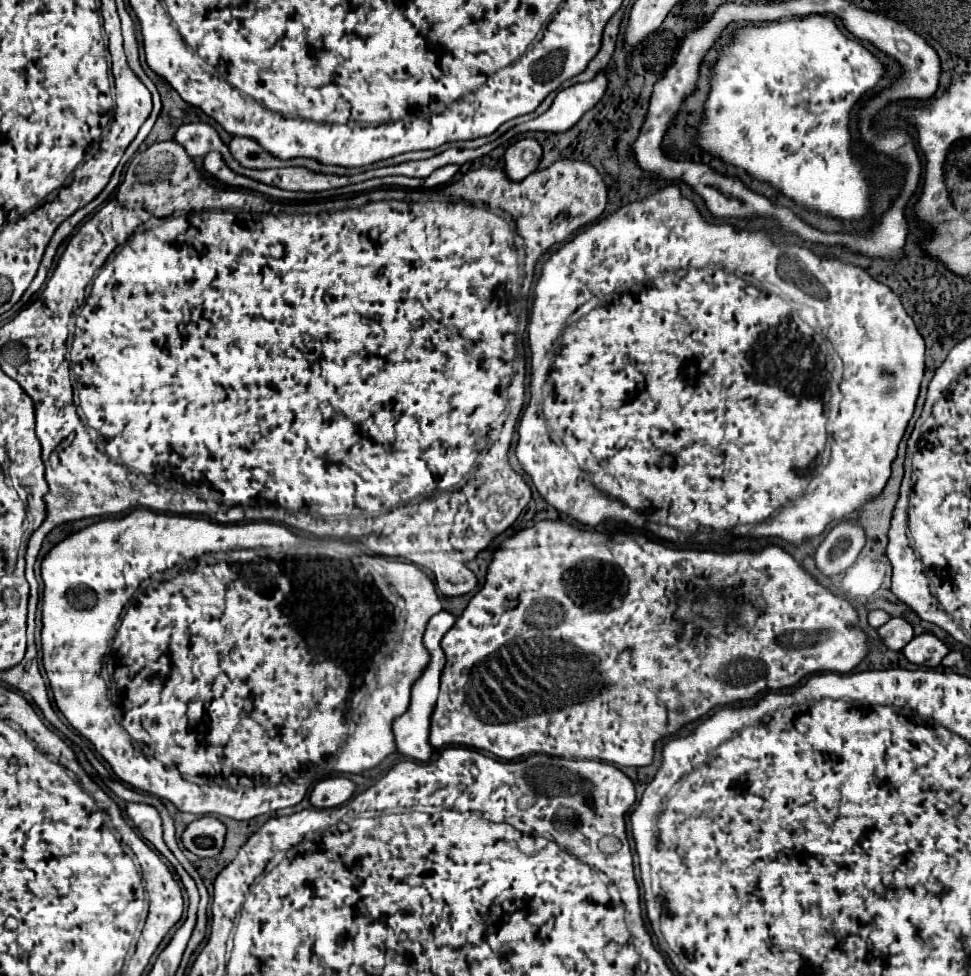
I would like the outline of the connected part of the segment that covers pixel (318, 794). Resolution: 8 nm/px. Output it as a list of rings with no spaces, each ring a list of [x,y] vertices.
[[[326,778],[318,782],[310,794],[310,802],[316,808],[336,808],[348,802],[356,792],[356,784],[348,778]]]

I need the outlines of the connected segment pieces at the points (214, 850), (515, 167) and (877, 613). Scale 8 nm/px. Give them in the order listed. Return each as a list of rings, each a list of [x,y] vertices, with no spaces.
[[[214,816],[194,820],[182,834],[184,846],[200,858],[218,856],[224,848],[224,838],[226,838],[226,826]]]
[[[520,138],[506,150],[506,174],[518,182],[532,174],[542,160],[542,146],[534,138]]]
[[[872,610],[872,612],[868,614],[868,622],[870,622],[870,626],[874,626],[874,628],[880,628],[880,626],[886,624],[888,620],[890,620],[890,614],[884,612],[884,610]]]

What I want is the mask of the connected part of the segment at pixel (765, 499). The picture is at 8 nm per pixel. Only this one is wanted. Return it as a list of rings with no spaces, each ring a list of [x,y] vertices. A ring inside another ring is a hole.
[[[666,186],[642,202],[622,206],[618,208],[618,212],[598,220],[596,224],[590,224],[574,240],[558,248],[558,252],[554,252],[544,264],[534,294],[536,300],[528,326],[528,342],[530,350],[534,352],[532,366],[538,368],[538,364],[542,364],[558,336],[562,336],[562,344],[556,354],[550,356],[548,380],[542,386],[542,414],[546,416],[546,424],[540,416],[538,398],[534,396],[528,402],[518,426],[520,438],[516,446],[516,456],[522,468],[530,474],[536,490],[546,498],[546,502],[550,502],[556,510],[576,518],[580,524],[600,528],[600,524],[606,522],[620,522],[628,514],[628,508],[632,508],[646,514],[650,522],[668,524],[686,534],[696,534],[698,530],[712,530],[714,534],[720,534],[722,530],[740,524],[732,529],[734,537],[778,537],[784,538],[786,542],[802,542],[806,538],[822,534],[830,522],[846,518],[848,514],[858,510],[868,498],[880,494],[886,486],[890,478],[890,464],[896,458],[898,442],[906,430],[908,420],[912,418],[914,404],[920,392],[920,382],[924,376],[924,340],[918,334],[916,324],[902,308],[898,296],[894,296],[894,292],[890,292],[890,288],[886,288],[884,284],[870,278],[862,268],[842,264],[840,260],[820,258],[812,250],[802,246],[776,244],[764,232],[736,230],[730,224],[708,224],[696,210],[696,206],[690,200],[682,198],[678,186]],[[594,296],[600,298],[600,304],[590,314],[578,318],[566,328],[568,318]]]

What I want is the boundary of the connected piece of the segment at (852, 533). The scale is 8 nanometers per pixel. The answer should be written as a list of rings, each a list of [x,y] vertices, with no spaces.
[[[842,520],[828,532],[824,542],[816,550],[814,558],[818,570],[824,572],[826,576],[848,570],[854,564],[860,550],[864,548],[864,544],[866,544],[866,534],[860,522]]]

